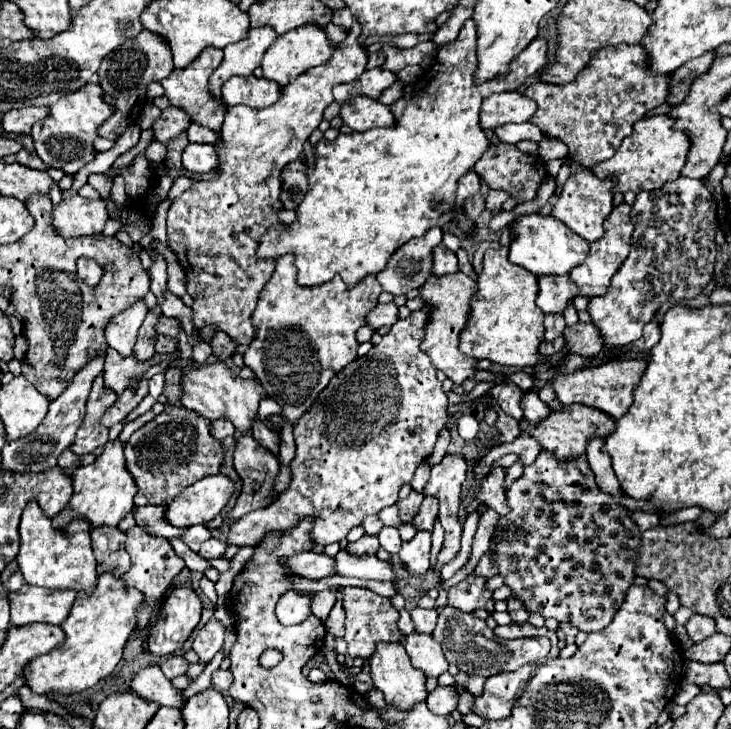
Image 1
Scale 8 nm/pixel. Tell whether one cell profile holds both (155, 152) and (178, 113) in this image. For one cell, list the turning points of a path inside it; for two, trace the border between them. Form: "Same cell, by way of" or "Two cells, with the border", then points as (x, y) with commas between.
Two cells, with the border (153, 139), (166, 145)

